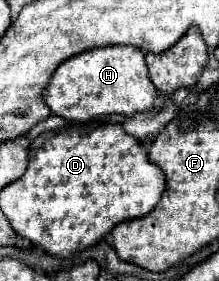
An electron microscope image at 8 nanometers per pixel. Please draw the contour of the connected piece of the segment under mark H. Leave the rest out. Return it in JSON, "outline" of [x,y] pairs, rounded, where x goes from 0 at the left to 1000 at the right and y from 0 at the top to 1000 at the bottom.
{"outline":[[[594,160],[521,167],[438,167],[292,217],[219,302],[192,324],[201,367],[228,381],[237,409],[265,409],[301,431],[411,431],[420,416],[557,402],[612,409],[639,395],[694,388],[712,310],[676,274],[676,238],[658,189]]]}

